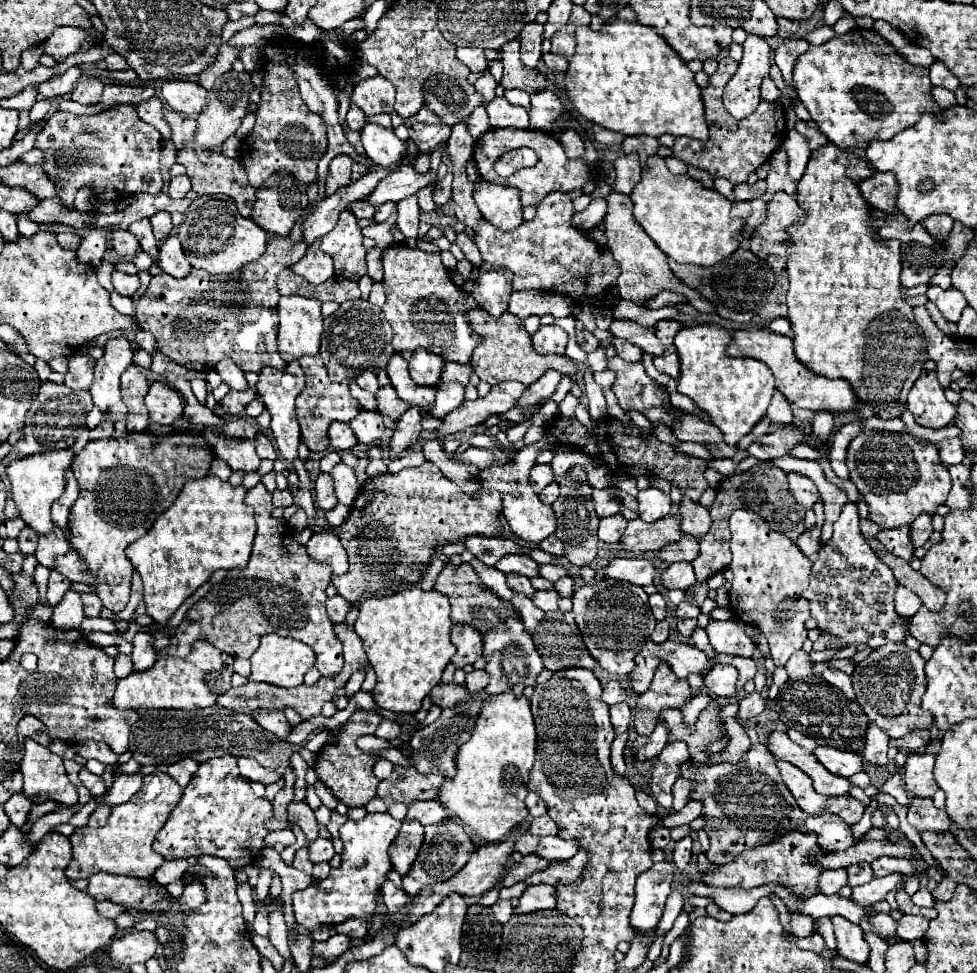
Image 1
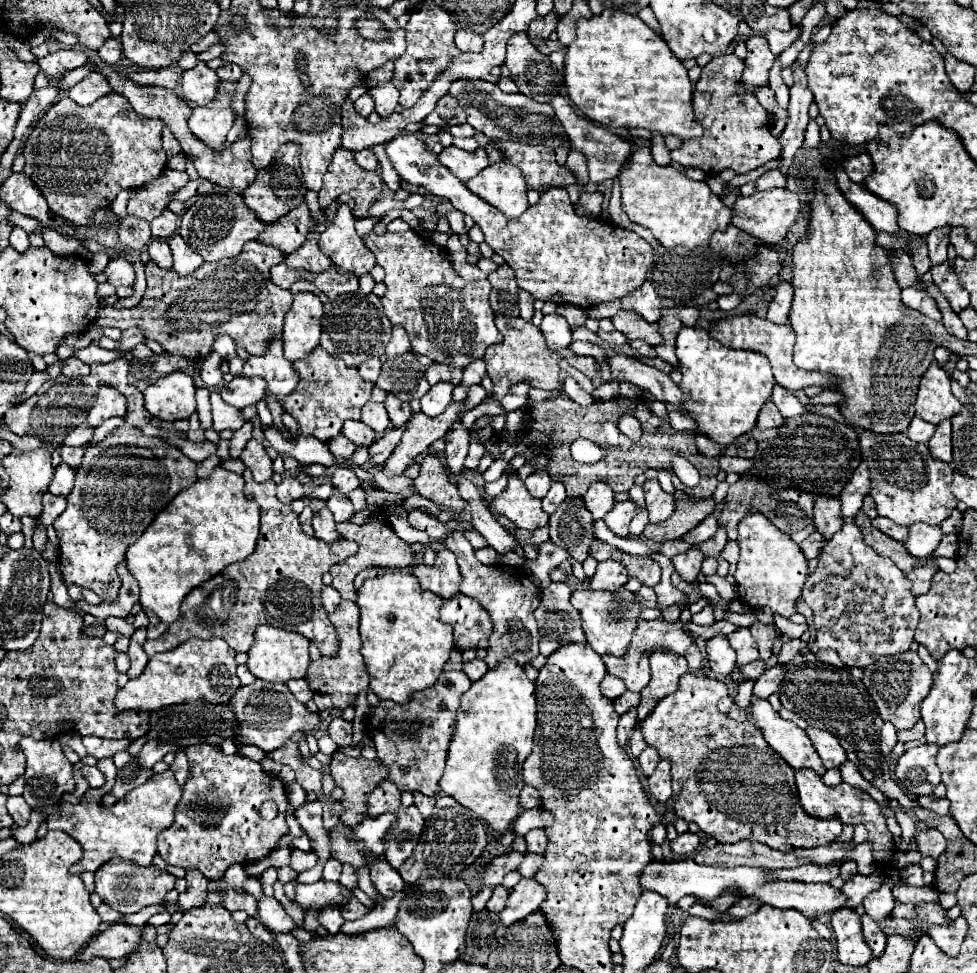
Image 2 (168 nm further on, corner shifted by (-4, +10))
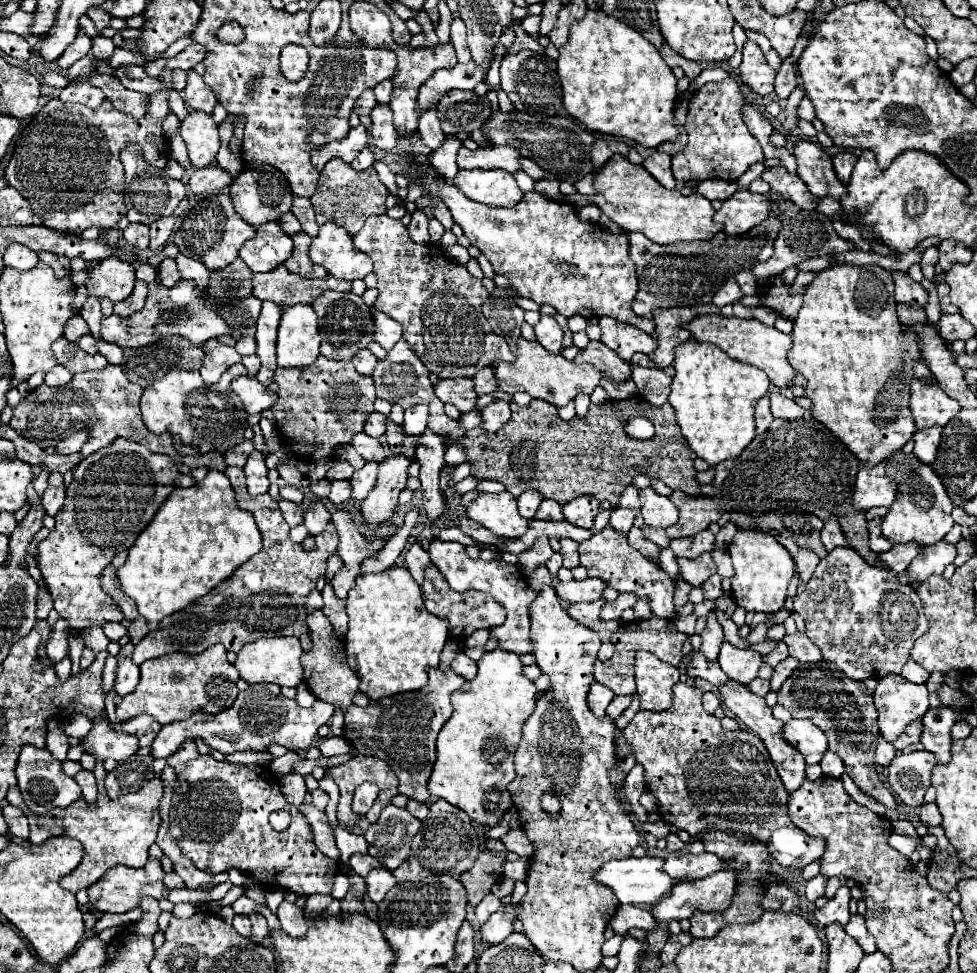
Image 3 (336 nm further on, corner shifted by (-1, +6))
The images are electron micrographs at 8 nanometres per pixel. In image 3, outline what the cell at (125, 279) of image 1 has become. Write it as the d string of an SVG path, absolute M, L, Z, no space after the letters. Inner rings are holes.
M107 258L101 260L93 272L89 270L87 280L83 282L87 288L87 294L101 300L109 298L113 304L125 300L135 286L135 268L129 262L123 262L119 258Z

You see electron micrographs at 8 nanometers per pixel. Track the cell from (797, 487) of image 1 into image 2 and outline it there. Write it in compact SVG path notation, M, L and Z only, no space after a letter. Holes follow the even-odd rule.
M814 494L814 524L816 530L830 540L844 524L840 516L840 500L824 494Z

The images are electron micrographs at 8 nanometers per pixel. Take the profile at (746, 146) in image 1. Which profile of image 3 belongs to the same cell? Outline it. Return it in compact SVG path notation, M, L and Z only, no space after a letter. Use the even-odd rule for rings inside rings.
M725 78L721 82L703 84L691 98L687 108L685 130L689 136L687 146L673 156L673 176L677 182L687 180L729 180L735 182L751 164L765 160L759 142L747 130L741 118L741 106L745 98L739 92L735 78Z

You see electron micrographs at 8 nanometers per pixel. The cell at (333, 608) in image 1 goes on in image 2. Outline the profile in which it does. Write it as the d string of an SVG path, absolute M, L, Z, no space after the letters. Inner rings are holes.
M332 586L322 588L322 606L326 612L334 612L340 602L342 602L342 596L336 592L336 588Z

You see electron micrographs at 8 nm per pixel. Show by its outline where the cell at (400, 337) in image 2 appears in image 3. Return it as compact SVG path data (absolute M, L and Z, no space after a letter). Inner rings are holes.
M379 310L373 312L373 324L375 324L373 338L385 350L391 350L401 340L401 326L393 318L387 318L383 312L379 312Z

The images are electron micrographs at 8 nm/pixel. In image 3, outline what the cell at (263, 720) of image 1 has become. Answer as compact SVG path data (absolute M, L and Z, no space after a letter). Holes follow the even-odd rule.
M251 684L247 690L239 692L235 704L219 712L215 716L197 712L187 720L173 722L169 726L163 726L157 738L153 740L153 758L167 758L171 756L185 740L201 738L211 748L231 754L237 750L267 750L271 744L281 744L293 752L307 750L317 734L317 728L325 722L329 722L333 714L333 706L317 700L311 708L301 708L295 700L289 700L281 694L281 688L277 684Z

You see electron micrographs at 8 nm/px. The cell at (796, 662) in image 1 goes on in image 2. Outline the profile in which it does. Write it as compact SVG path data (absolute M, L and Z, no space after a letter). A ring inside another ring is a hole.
M788 640L788 642L782 646L780 654L778 654L778 662L780 662L780 664L790 662L790 660L798 654L798 650L800 650L800 640Z

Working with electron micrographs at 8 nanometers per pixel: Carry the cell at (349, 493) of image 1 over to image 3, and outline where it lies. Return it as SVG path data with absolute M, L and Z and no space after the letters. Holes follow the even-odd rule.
M333 480L331 482L331 492L329 492L329 500L339 506L343 502L347 502L351 498L351 484L347 480Z

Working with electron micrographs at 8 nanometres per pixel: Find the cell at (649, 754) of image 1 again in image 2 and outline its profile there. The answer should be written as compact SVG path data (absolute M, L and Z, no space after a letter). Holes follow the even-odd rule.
M646 746L646 750L638 756L638 762L640 762L640 768L644 772L644 776L650 776L658 764L660 756L658 756L658 750L656 746Z

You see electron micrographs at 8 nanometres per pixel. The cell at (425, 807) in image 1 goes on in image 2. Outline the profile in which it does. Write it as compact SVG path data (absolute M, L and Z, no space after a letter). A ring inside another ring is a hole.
M414 792L414 804L418 806L418 810L420 810L420 814L424 816L424 818L428 818L430 814L432 814L432 808L436 806L434 804L436 802L436 798L432 796L424 796L424 794L420 794L420 792Z

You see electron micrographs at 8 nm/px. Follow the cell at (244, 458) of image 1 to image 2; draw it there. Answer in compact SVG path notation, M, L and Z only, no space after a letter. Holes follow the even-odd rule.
M254 438L246 444L246 448L240 454L240 460L246 464L248 470L252 470L256 482L266 482L272 478L272 460L268 458L262 444L258 444Z

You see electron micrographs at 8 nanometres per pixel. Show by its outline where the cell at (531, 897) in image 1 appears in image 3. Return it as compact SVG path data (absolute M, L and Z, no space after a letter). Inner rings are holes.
M507 904L507 906L499 908L495 914L491 914L491 918L479 928L479 940L487 946L503 942L513 932L511 924L517 918L517 910L519 910L519 906Z

